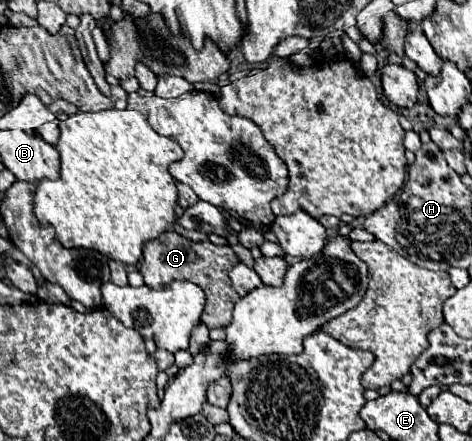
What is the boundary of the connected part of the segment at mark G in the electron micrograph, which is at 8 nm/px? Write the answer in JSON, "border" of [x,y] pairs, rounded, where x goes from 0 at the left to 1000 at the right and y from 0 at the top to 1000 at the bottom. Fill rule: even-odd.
{"border":[[[356,519],[339,537],[309,551],[297,619],[305,628],[305,642],[322,655],[343,655],[347,646],[373,633],[394,633],[428,651],[436,664],[436,701],[428,710],[428,732],[436,732],[441,746],[453,746],[453,741],[487,737],[496,687],[508,678],[508,669],[492,655],[492,642],[483,628],[487,610],[500,596],[504,596],[504,583],[487,565],[487,556],[453,556],[445,546],[407,546],[386,537],[377,524]]]}

